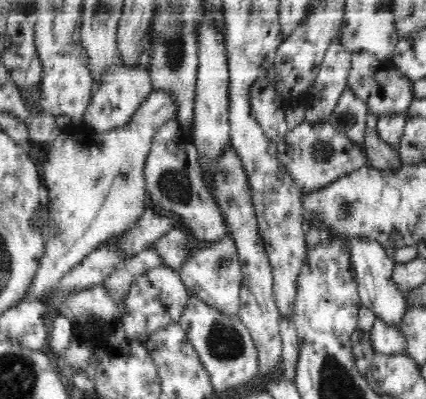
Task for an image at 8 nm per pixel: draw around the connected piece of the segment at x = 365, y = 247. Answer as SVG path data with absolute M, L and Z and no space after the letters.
M366 238L345 241L345 246L352 254L352 266L356 270L358 294L363 307L371 309L376 315L376 319L385 322L387 326L399 329L404 322L405 311L409 307L405 295L392 280L394 260L391 253L388 253L380 243L366 241Z

